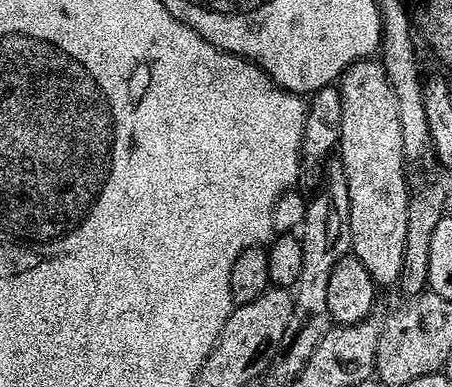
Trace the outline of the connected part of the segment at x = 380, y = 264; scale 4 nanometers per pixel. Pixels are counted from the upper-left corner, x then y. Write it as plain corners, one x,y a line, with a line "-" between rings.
370,57
360,63
353,64
348,71
345,72
343,78
340,80
339,88
342,95
343,103
343,125
342,135
339,146
339,154
341,159
345,162
343,167
343,174
348,182
349,197
347,200
347,208
349,207
349,223
353,226
353,247
351,247
352,254
357,256
357,259
363,261
367,265
367,269
371,273
371,277
379,285
385,283
396,284
404,273
404,259
405,250
407,249
407,231
408,231
408,203
409,203
409,187
407,176
407,154
404,149
404,133
403,123
400,121
399,101
397,100
397,90
389,82
389,72
385,69
384,62
378,61
376,58

